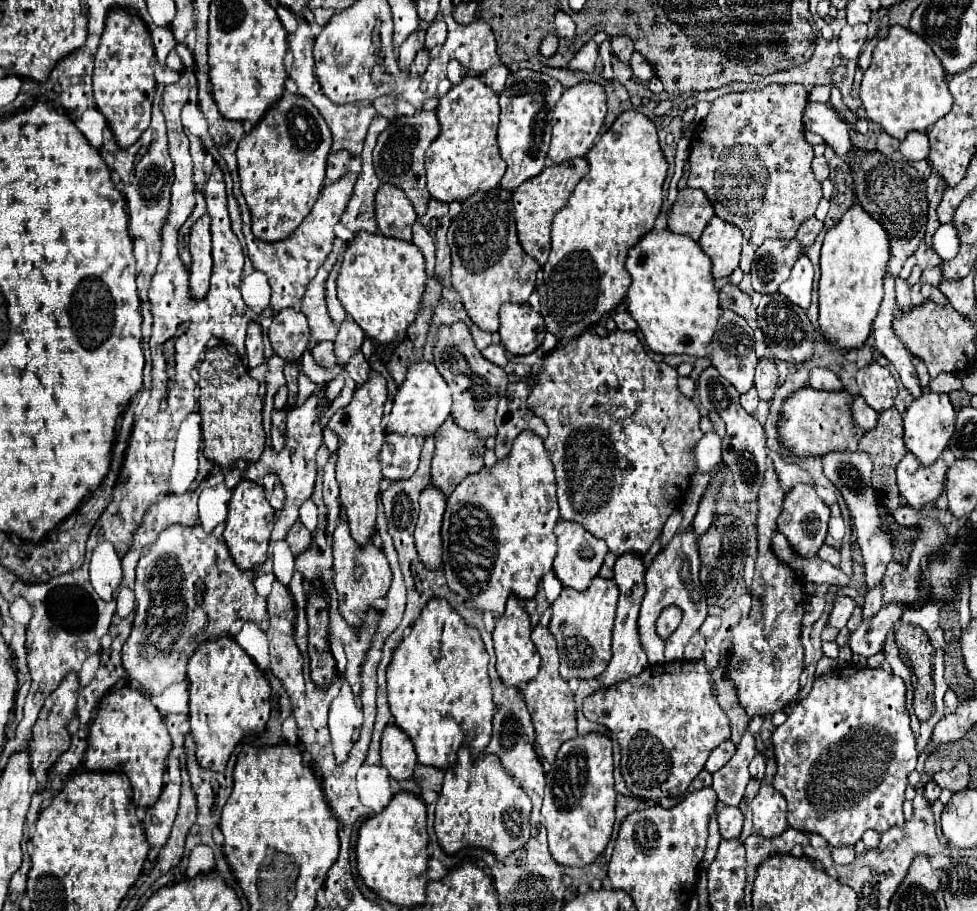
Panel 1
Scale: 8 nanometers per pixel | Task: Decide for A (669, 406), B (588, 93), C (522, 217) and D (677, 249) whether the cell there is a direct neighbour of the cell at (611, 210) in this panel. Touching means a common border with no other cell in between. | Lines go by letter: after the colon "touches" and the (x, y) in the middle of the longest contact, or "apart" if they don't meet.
A: touches (576, 336)
B: touches (592, 145)
C: touches (560, 209)
D: touches (626, 258)

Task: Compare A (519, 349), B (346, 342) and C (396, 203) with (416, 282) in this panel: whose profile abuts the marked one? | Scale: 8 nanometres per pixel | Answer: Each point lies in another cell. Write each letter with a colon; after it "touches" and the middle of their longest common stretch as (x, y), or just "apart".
A: apart
B: touches (357, 324)
C: touches (394, 237)

